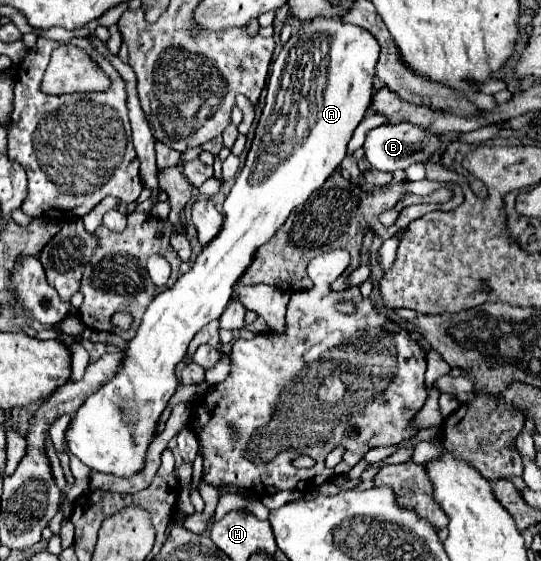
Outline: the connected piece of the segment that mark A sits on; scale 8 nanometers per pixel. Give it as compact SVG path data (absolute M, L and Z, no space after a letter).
M317 17L315 21L301 23L299 31L293 33L291 39L281 47L271 69L267 103L259 119L245 167L223 203L223 229L207 247L203 247L195 265L185 275L181 275L171 289L159 293L155 301L151 301L141 325L137 327L137 335L123 349L117 375L79 407L69 429L65 431L71 453L93 471L125 479L143 471L145 453L157 433L159 417L179 385L175 369L183 361L191 339L201 327L223 315L231 301L231 287L251 265L255 251L267 243L283 225L287 215L299 203L305 203L309 195L319 189L325 179L341 165L347 153L347 143L371 103L377 59L379 43L369 31L331 17Z

